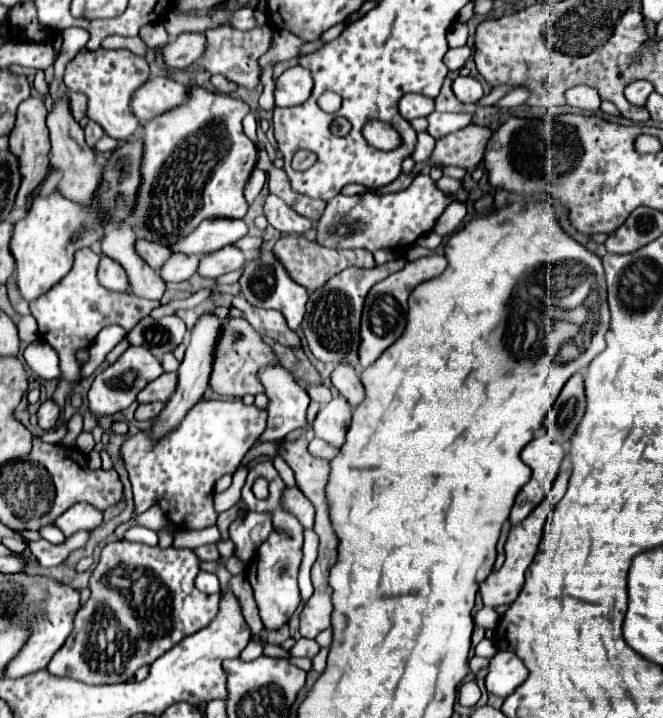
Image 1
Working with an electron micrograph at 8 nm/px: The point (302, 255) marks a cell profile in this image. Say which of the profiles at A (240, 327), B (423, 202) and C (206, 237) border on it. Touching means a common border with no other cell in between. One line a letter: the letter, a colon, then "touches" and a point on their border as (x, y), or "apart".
A: apart
B: touches (342, 248)
C: apart

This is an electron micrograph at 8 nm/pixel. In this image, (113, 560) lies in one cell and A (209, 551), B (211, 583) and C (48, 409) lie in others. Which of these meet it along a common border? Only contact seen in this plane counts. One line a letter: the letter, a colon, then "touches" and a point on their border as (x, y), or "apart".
A: touches (197, 555)
B: touches (203, 591)
C: apart

